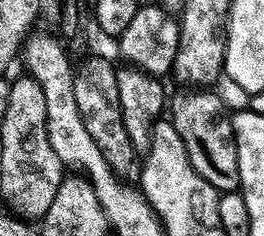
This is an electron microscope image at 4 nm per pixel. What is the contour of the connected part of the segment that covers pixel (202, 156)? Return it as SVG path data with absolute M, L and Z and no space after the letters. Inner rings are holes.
M182 90L178 97L171 99L169 111L174 111L172 122L176 126L176 134L184 142L188 150L188 158L204 178L217 192L236 192L240 188L240 158L236 150L234 127L230 121L231 113L226 112L226 104L214 90Z

